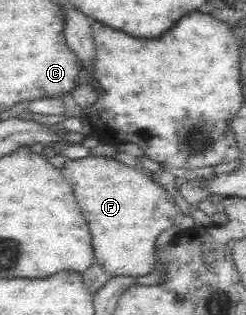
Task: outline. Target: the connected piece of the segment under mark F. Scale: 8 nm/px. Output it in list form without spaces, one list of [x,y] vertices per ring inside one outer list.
[[[89,155],[65,160],[61,175],[73,188],[84,219],[89,222],[95,264],[109,277],[141,277],[155,270],[155,241],[174,224],[179,207],[171,193],[145,173],[113,157]]]

